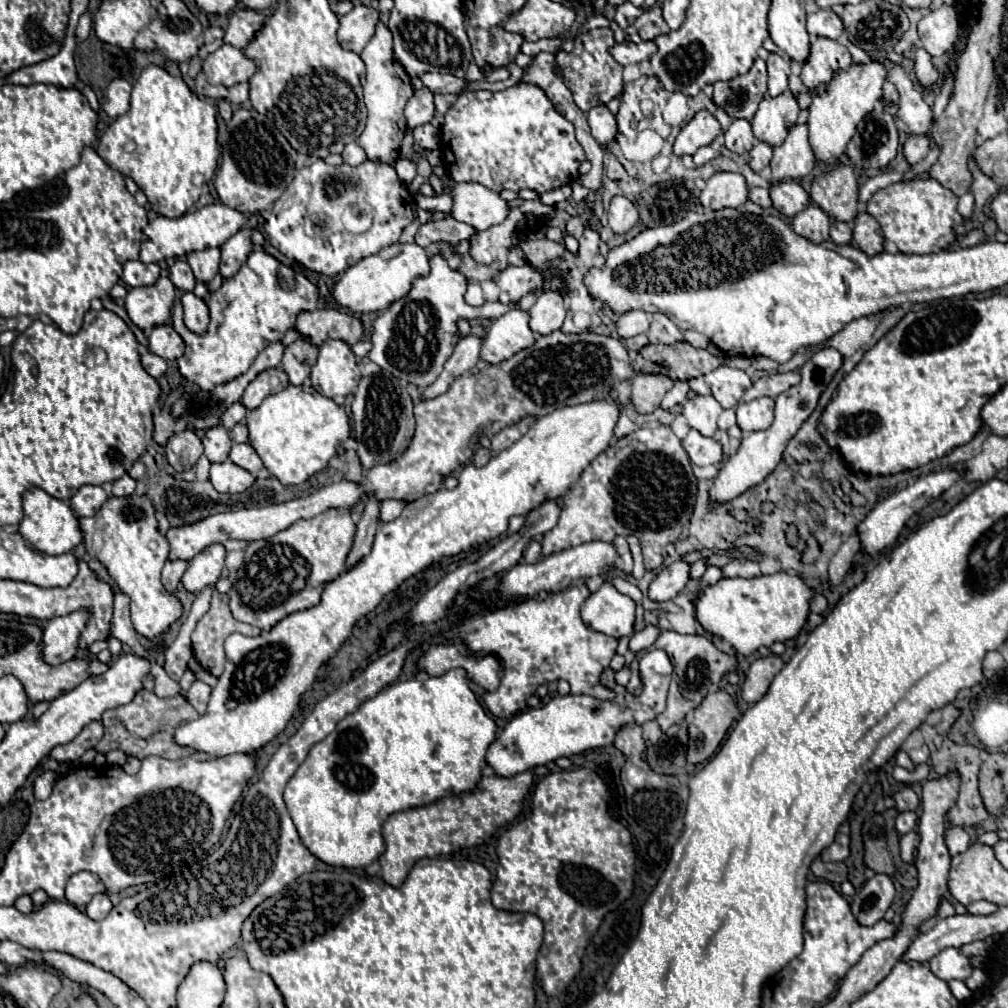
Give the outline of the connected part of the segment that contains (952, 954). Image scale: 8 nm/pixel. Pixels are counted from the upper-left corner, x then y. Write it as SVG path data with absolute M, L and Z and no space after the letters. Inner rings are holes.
M957 948L941 950L941 954L931 958L929 966L931 966L931 972L945 982L967 980L973 972L973 966L971 966L969 958L965 958Z

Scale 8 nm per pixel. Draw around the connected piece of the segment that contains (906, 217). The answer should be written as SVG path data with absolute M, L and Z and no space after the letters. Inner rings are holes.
M933 178L897 182L875 192L867 202L867 212L881 224L887 240L895 242L901 252L913 254L929 254L947 248L957 238L953 226L963 222L961 214L957 212L957 196Z

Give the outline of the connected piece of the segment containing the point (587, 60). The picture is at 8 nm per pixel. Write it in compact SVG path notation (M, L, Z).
M593 28L593 30L587 30L587 32L579 34L575 38L571 52L559 50L555 54L555 62L557 62L557 66L559 66L561 74L563 74L563 80L565 80L567 88L573 92L575 104L583 112L591 110L599 102L607 104L611 98L619 96L621 90L623 90L623 78L621 78L623 66L617 64L613 60L613 56L609 54L611 46L613 46L611 28Z

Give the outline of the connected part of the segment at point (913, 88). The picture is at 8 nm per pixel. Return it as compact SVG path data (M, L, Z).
M891 64L889 68L891 70L887 74L887 80L899 92L899 100L897 100L899 122L903 122L913 134L929 132L933 124L933 114L921 96L921 88L909 78L909 74L899 64Z

